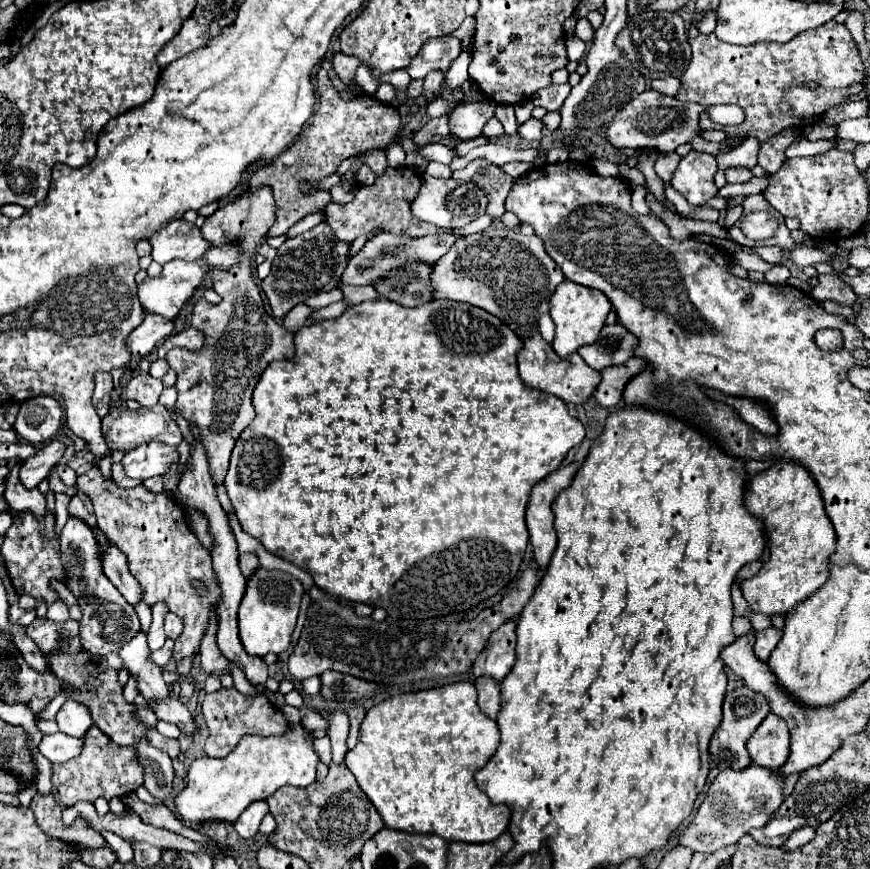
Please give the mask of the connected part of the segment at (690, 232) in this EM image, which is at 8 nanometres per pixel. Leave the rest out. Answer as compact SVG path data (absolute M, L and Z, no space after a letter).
M647 194L647 204L649 204L653 214L657 214L659 218L665 220L665 224L671 230L671 236L677 238L677 240L683 240L683 238L689 238L689 236L695 236L695 234L709 234L709 236L717 236L717 238L727 238L727 230L723 226L719 226L717 222L679 218L673 212L665 210L651 194Z

